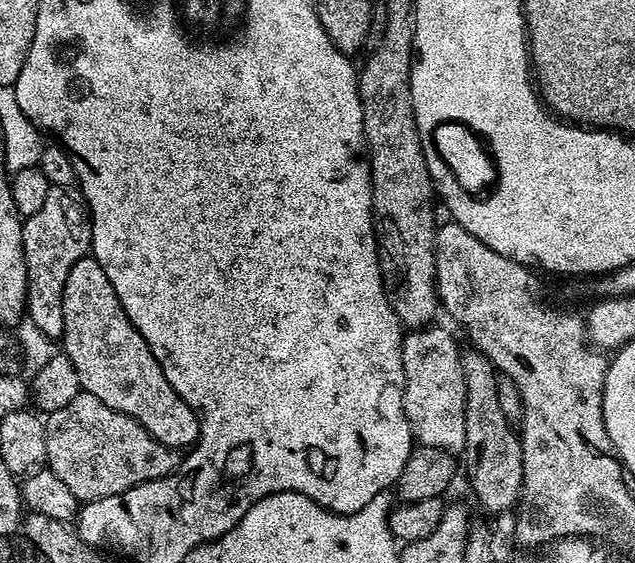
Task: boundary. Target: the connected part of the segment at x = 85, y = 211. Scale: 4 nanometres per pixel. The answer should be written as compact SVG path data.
M54 185L47 191L43 208L24 218L23 255L27 263L27 321L45 337L60 338L63 331L63 286L67 274L93 248L93 220L89 205L76 188Z

